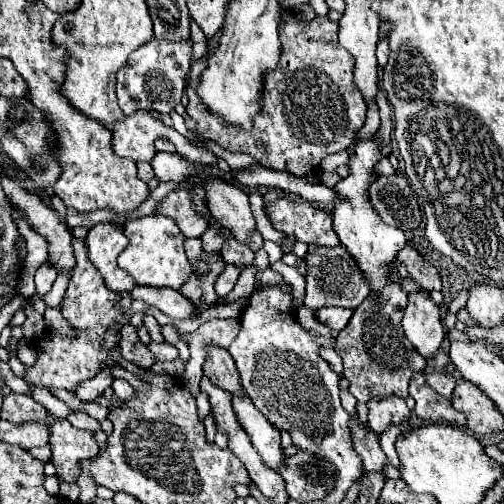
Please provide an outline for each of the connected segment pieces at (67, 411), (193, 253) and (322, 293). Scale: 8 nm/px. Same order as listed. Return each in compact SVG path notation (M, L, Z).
M31 390L31 392L35 394L35 398L39 398L39 402L41 402L45 408L53 410L55 416L59 416L59 418L69 418L71 414L79 412L79 410L73 410L73 408L71 408L67 402L63 402L61 398L53 396L49 390Z
M187 238L185 240L185 252L191 258L191 264L201 256L201 242L199 238Z
M311 244L307 250L307 256L303 258L307 264L307 294L305 294L305 306L311 310L319 310L323 306L341 306L341 308L357 308L363 298L369 296L369 282L361 274L355 258L349 254L349 250L339 244L335 248L327 246L315 246Z

